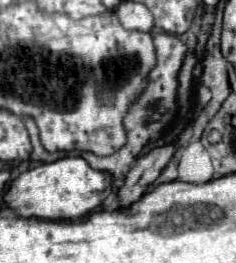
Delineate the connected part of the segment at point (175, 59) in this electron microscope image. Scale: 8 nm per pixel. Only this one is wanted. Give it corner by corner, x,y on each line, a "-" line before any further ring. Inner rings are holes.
161,33
161,35
155,35
153,37
155,41
155,49
157,49
157,65
155,69
149,73
149,85
147,85
147,91
139,97
139,101
129,109
129,113
125,115
125,129
127,129
127,143
115,151
113,155
109,157
97,157
93,153
83,153
81,157
87,159
87,163
97,169
97,171
103,171
103,173
109,173
113,177
113,183
121,185
125,181
125,175
129,173
131,165
135,163
137,155
141,153
143,145
147,141
153,141
159,137
159,133
173,121
173,115
177,111
177,105
175,105
175,89
177,89
177,73
179,73
179,67
183,63
183,57
187,53
187,47
185,43
181,43
177,37
173,35
167,35
167,33

